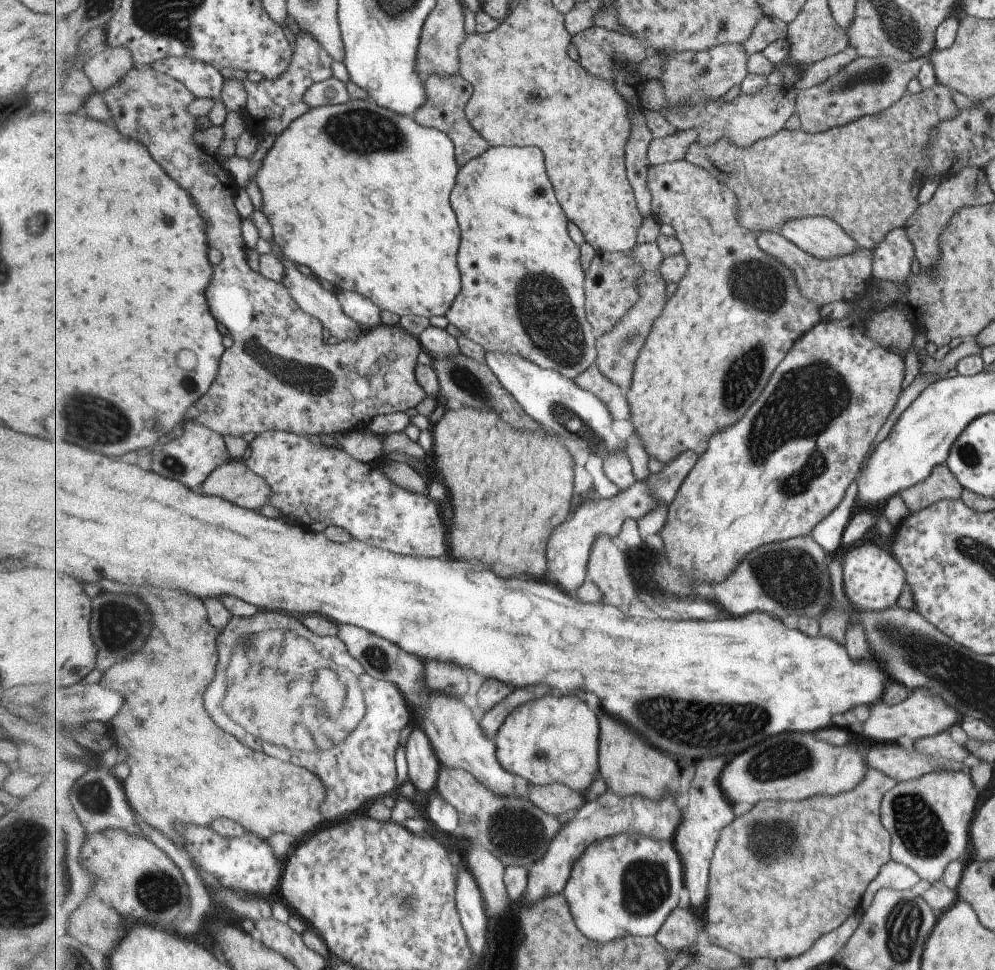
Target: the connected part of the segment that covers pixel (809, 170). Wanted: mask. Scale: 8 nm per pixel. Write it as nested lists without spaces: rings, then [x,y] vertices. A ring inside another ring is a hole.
[[[936,83],[934,88],[923,89],[919,93],[904,94],[900,100],[897,100],[895,104],[891,104],[889,108],[885,108],[882,112],[857,118],[857,120],[853,120],[853,122],[847,122],[844,126],[835,126],[834,128],[826,129],[824,132],[814,132],[814,134],[805,132],[805,128],[802,127],[795,130],[787,130],[785,128],[785,130],[781,130],[777,136],[755,142],[755,144],[749,146],[749,148],[737,146],[737,144],[731,142],[729,138],[721,138],[719,142],[715,142],[715,144],[711,144],[711,146],[703,146],[703,144],[695,142],[689,146],[689,150],[683,160],[691,162],[699,166],[699,168],[708,170],[715,178],[721,178],[723,183],[729,186],[733,192],[736,192],[737,200],[739,200],[739,217],[737,220],[743,228],[755,234],[761,234],[761,232],[767,232],[767,230],[778,232],[783,224],[787,224],[786,219],[789,218],[795,220],[795,218],[805,218],[805,216],[825,216],[839,224],[841,230],[844,230],[845,234],[848,234],[849,238],[852,238],[859,247],[873,250],[883,241],[885,234],[888,234],[891,230],[902,228],[905,222],[911,217],[911,214],[913,214],[919,206],[915,198],[917,198],[918,189],[923,179],[923,170],[925,170],[925,166],[929,166],[929,160],[925,158],[928,130],[935,128],[935,126],[937,126],[939,122],[943,122],[943,120],[955,118],[957,114],[959,114],[959,110],[957,106],[955,106],[955,102],[951,100],[951,90]]]

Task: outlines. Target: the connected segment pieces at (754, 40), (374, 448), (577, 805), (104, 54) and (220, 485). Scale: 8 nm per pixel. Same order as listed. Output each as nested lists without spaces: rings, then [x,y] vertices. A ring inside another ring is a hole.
[[[768,15],[765,16],[763,20],[757,22],[757,26],[753,28],[753,34],[749,36],[749,40],[745,40],[744,46],[747,54],[753,56],[765,50],[769,44],[773,44],[776,40],[786,40],[787,30],[789,30],[787,22]]]
[[[337,432],[334,435],[337,445],[345,452],[349,452],[355,460],[373,464],[383,458],[383,434],[374,432]]]
[[[554,783],[541,787],[540,785],[528,785],[528,799],[546,814],[559,816],[569,810],[578,811],[585,806],[586,793],[577,792],[565,784]]]
[[[106,46],[100,53],[88,59],[82,69],[93,82],[94,90],[103,94],[109,88],[117,86],[134,67],[133,54],[129,48]]]
[[[232,460],[217,468],[201,490],[205,495],[229,500],[250,510],[261,510],[271,500],[271,486],[243,461]]]

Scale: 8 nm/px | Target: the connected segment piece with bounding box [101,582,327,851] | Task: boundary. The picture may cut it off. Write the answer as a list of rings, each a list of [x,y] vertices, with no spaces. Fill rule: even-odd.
[[[101,582],[103,588],[107,588],[109,592],[123,592],[123,594],[133,594],[133,596],[139,596],[141,600],[145,600],[147,608],[154,612],[154,621],[156,626],[151,632],[151,636],[147,638],[145,642],[145,648],[141,652],[135,652],[133,656],[129,656],[127,660],[119,662],[116,667],[111,668],[103,676],[101,683],[112,690],[117,690],[121,692],[124,697],[124,706],[120,711],[120,714],[117,714],[117,717],[113,718],[111,721],[111,726],[113,727],[113,734],[115,734],[115,742],[117,745],[125,746],[129,750],[129,756],[126,759],[130,773],[128,777],[123,781],[123,786],[125,788],[125,793],[129,798],[129,801],[132,803],[133,809],[136,811],[139,819],[147,823],[149,826],[155,828],[162,835],[171,840],[178,849],[185,851],[185,846],[183,846],[183,840],[179,836],[177,830],[183,828],[183,824],[195,824],[195,826],[203,826],[203,828],[212,828],[211,824],[219,818],[227,818],[233,820],[233,822],[239,823],[248,832],[253,832],[257,836],[267,840],[271,838],[274,834],[285,833],[291,834],[299,838],[299,836],[307,836],[309,832],[313,832],[313,828],[321,826],[323,824],[323,814],[321,814],[321,804],[325,802],[327,798],[327,788],[323,784],[323,780],[313,774],[311,770],[307,768],[299,768],[295,764],[287,764],[283,760],[277,760],[273,756],[267,756],[263,752],[255,752],[251,750],[249,746],[237,742],[237,738],[229,732],[225,732],[223,728],[219,728],[213,718],[209,716],[207,708],[205,708],[205,692],[209,688],[209,684],[213,682],[215,678],[215,672],[217,672],[217,664],[219,664],[219,650],[217,650],[217,636],[219,636],[219,631],[213,624],[211,624],[205,608],[204,600],[197,598],[197,596],[191,596],[191,594],[185,594],[185,592],[177,592],[177,590],[157,590],[157,588],[147,588],[147,586],[139,586],[139,588],[131,588],[131,586],[121,586],[119,582]]]

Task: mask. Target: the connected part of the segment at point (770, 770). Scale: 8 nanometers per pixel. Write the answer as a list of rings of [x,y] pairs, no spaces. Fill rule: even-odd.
[[[789,732],[767,738],[765,742],[739,754],[721,772],[721,790],[733,804],[755,806],[763,800],[807,800],[817,794],[839,794],[853,790],[867,769],[859,750],[852,744],[830,746],[811,732]]]

